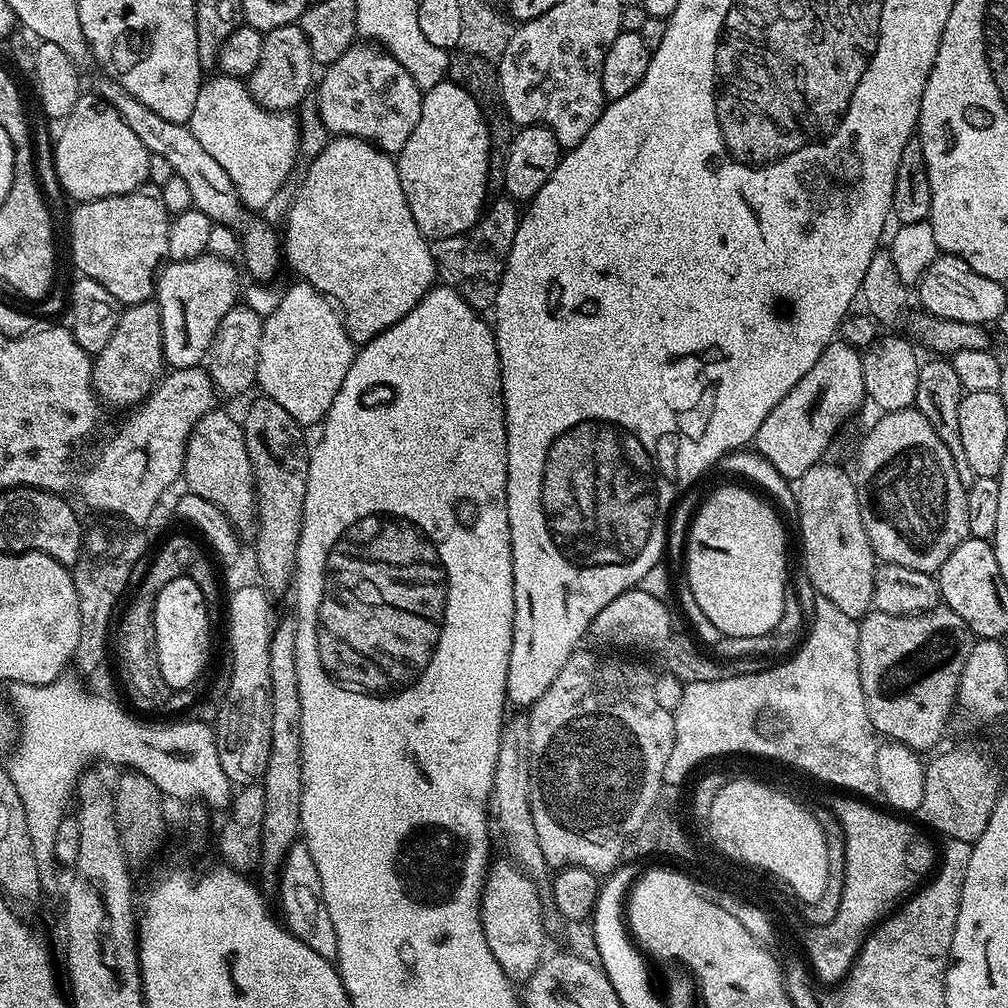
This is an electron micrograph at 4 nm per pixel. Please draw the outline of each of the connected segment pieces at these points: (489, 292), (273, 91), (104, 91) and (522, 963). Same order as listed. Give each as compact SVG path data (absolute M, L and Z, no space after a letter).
M511 197L502 198L489 205L489 208L476 221L472 231L463 241L464 253L460 256L460 284L458 291L471 308L477 310L491 309L496 302L498 286L504 273L504 267L510 254L514 234L520 225L520 210Z
M299 23L278 26L264 33L262 58L258 58L258 66L254 66L246 78L248 93L266 110L292 112L299 109L305 103L303 100L307 96L309 99L313 91L312 68L314 69L314 61L310 54L310 42L306 42L306 34Z
M100 78L94 88L95 95L100 96L108 104L118 110L122 122L134 130L138 142L146 146L150 154L162 154L162 158L167 158L172 167L172 175L182 178L186 186L190 189L192 207L202 210L212 220L213 225L229 224L234 231L240 235L240 252L244 255L243 271L252 275L251 279L256 282L272 282L276 279L276 271L282 268L282 240L269 221L253 214L245 208L240 200L238 190L234 182L230 182L230 174L218 166L218 161L213 158L200 143L198 138L188 129L187 124L178 122L166 122L166 118L161 118L159 114L154 114L150 106L142 106L138 98L134 98L120 84L107 78Z
M503 858L491 865L488 875L484 878L484 895L480 897L480 921L482 930L486 934L486 946L490 946L490 954L498 958L498 966L502 966L504 973L513 982L526 982L538 970L541 960L545 959L544 952L544 932L546 925L544 922L545 905L540 905L540 896L536 893L537 881L530 879L527 874L520 869L517 864L513 864L511 859Z

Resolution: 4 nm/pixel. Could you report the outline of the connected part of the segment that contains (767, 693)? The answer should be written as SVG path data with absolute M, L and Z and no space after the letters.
M823 598L815 602L816 613L813 616L811 613L808 637L806 632L804 645L802 640L795 649L796 656L789 655L785 664L777 663L761 673L685 684L682 706L678 706L674 714L676 748L668 762L668 780L680 780L693 761L708 756L708 753L723 752L729 755L749 752L752 756L765 756L768 760L781 760L792 768L801 768L814 779L833 784L836 790L860 798L872 798L872 795L875 797L879 793L878 769L874 766L878 736L866 710L866 698L862 694L862 682L858 674L859 623L852 620L850 614L842 614L834 602Z

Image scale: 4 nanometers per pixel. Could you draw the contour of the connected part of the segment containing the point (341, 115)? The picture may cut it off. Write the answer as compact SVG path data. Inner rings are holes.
M356 42L342 54L333 64L323 69L324 77L319 77L314 88L314 107L320 114L325 129L333 137L357 136L369 140L376 147L389 154L399 154L402 146L406 146L410 134L414 134L414 126L418 126L418 118L422 118L422 102L424 92L410 78L410 70L402 66L402 62L389 54L385 49L372 42Z

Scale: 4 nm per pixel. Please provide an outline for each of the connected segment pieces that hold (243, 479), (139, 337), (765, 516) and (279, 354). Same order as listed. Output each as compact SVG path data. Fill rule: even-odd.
M220 411L208 412L194 426L186 446L182 480L188 483L187 491L191 495L206 498L206 502L214 502L214 506L218 506L218 510L222 510L222 514L226 514L226 518L231 522L233 528L241 533L251 533L256 522L256 483L250 466L250 454L246 454L244 430L237 417L235 420L230 413Z
M155 302L129 304L121 311L110 342L106 342L102 351L95 353L92 366L94 391L105 405L117 404L123 410L131 410L144 403L160 383L165 368L158 306Z
M728 482L725 488L716 488L700 504L692 525L688 528L688 588L692 591L692 600L700 607L700 612L721 632L725 638L750 638L751 636L765 636L780 625L784 613L784 594L788 580L788 548L784 545L784 528L780 525L781 517L777 509L763 495L757 494L751 487L741 486L736 482Z
M298 280L281 293L278 306L263 321L259 343L257 387L261 393L278 403L301 426L321 423L341 389L342 380L353 364L356 345L350 339L343 317L335 303L309 283Z

